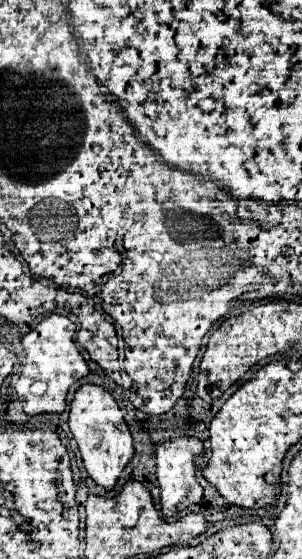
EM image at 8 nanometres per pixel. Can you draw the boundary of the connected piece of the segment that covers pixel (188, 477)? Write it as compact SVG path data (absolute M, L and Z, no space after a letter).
M182 434L168 442L156 444L156 452L154 452L156 480L160 486L160 504L162 504L164 516L174 516L178 510L184 510L192 504L202 502L202 486L196 482L196 474L194 474L196 456L200 456L202 452L204 452L202 440L188 436L188 434Z

